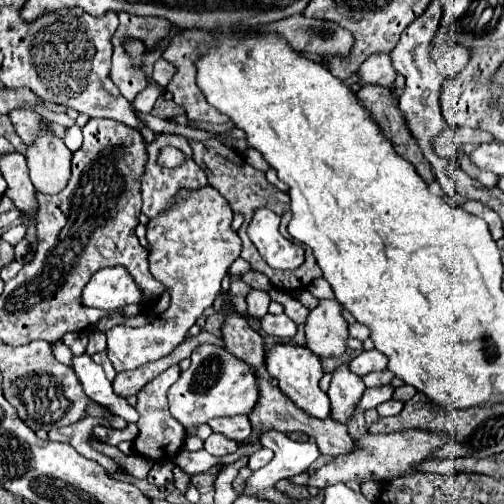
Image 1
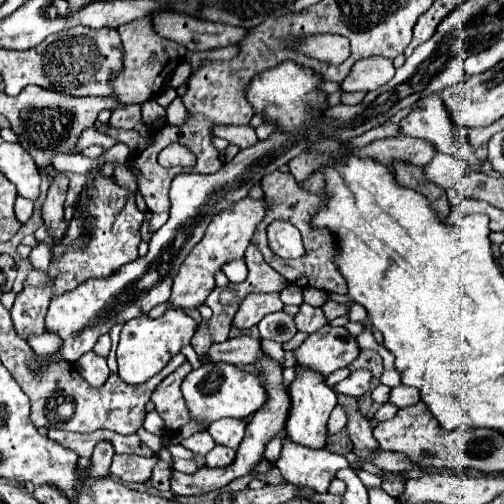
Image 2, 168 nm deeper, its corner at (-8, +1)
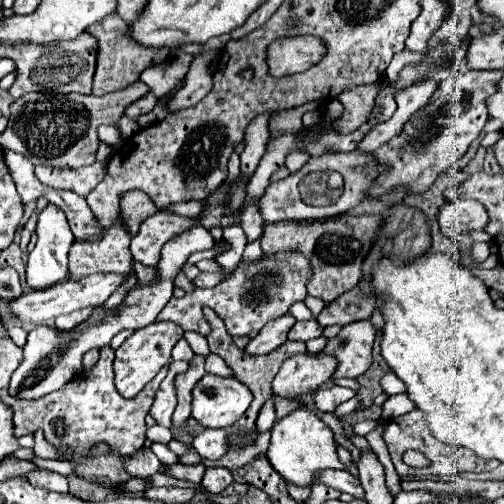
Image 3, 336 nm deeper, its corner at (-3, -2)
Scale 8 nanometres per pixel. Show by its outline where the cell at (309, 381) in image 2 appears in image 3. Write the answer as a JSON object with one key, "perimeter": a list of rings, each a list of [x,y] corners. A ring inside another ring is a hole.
{"perimeter":[[[299,408],[291,412],[287,418],[279,420],[279,424],[273,426],[271,444],[267,450],[269,464],[281,474],[281,478],[287,484],[295,486],[311,486],[321,470],[349,470],[351,474],[357,474],[357,466],[353,462],[343,464],[335,452],[335,440],[329,426],[325,426],[309,408]]]}

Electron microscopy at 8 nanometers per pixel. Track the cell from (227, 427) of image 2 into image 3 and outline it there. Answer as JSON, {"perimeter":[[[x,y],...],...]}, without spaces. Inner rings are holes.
{"perimeter":[[[203,430],[201,434],[195,436],[193,448],[199,452],[201,458],[219,460],[227,452],[227,446],[223,444],[225,438],[227,438],[227,430]]]}

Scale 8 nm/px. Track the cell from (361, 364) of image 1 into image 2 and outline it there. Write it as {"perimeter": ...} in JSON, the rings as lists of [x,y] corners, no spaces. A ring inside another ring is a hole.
{"perimeter":[[[356,369],[344,381],[340,381],[334,389],[336,389],[336,393],[362,397],[368,391],[368,387],[370,387],[370,379],[372,379],[370,369]]]}

